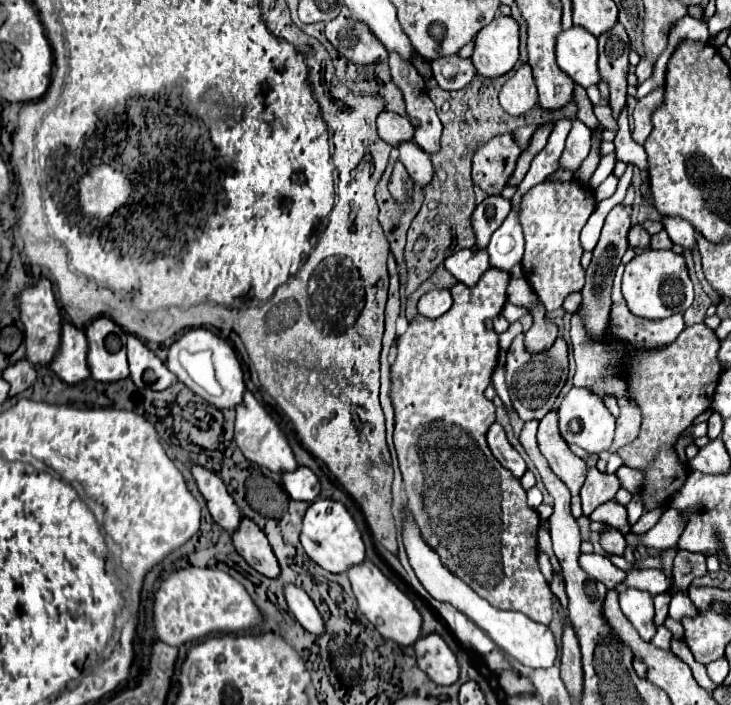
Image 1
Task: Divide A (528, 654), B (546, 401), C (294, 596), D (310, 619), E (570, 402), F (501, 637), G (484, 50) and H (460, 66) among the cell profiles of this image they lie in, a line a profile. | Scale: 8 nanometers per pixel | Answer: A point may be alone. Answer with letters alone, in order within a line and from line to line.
A F
B
C D
E
G
H

